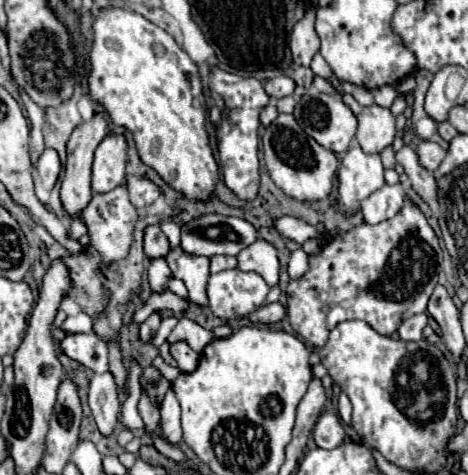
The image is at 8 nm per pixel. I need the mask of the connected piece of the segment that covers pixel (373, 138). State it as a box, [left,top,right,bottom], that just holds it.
[342,95,396,153]

